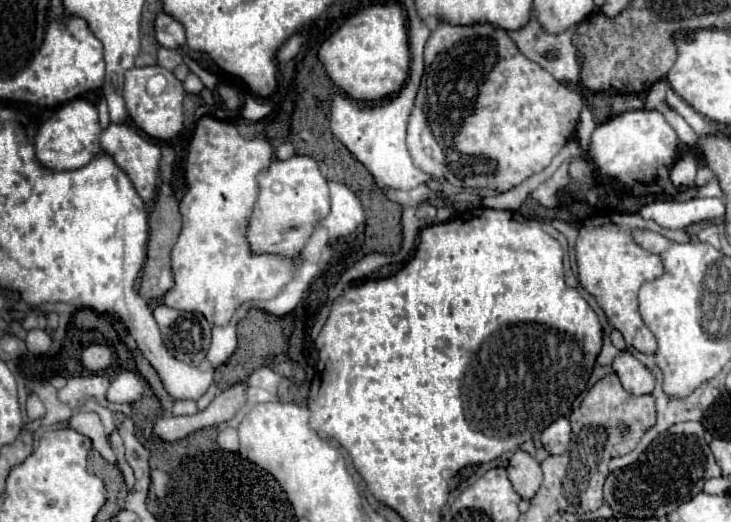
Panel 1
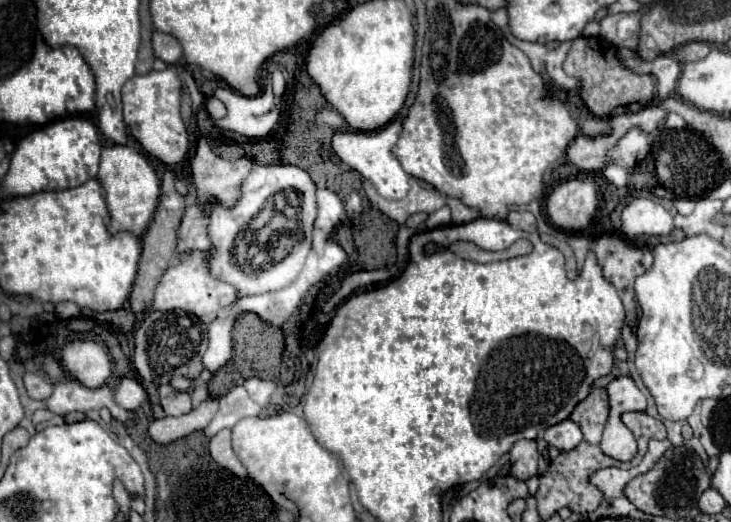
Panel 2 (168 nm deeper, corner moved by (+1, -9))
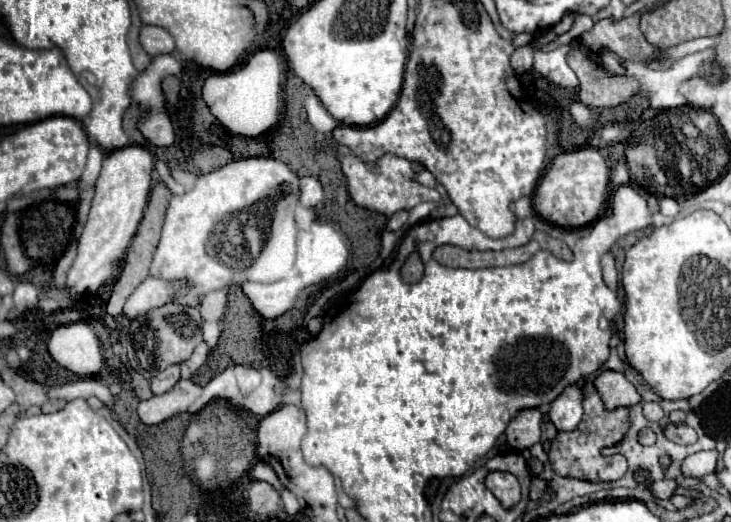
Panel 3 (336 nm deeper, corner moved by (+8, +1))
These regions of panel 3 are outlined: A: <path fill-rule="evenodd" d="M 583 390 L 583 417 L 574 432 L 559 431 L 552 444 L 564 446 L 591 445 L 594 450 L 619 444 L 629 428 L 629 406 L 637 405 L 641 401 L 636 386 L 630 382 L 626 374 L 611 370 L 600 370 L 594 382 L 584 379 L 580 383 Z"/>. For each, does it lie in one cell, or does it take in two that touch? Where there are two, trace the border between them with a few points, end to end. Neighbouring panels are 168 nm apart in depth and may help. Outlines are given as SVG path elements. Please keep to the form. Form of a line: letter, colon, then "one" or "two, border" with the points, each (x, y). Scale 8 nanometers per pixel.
A: two, border (593, 382), (599, 399), (608, 410), (621, 405), (628, 406)

